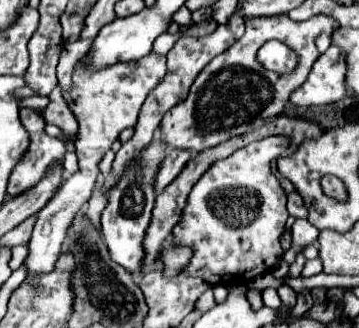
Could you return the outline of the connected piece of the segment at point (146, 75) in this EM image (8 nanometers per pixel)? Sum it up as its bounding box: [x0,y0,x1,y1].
[27,52,167,274]

